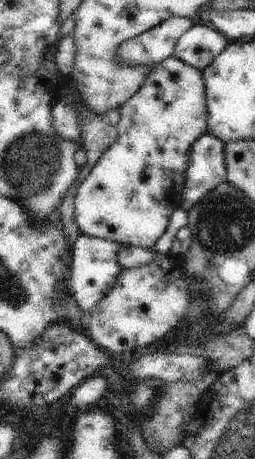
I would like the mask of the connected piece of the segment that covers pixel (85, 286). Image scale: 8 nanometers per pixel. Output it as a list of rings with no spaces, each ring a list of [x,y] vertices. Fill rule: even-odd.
[[[80,237],[73,243],[71,253],[70,289],[81,310],[90,313],[97,303],[111,290],[115,279],[122,273],[123,267],[118,263],[117,251],[120,244],[97,237]]]

